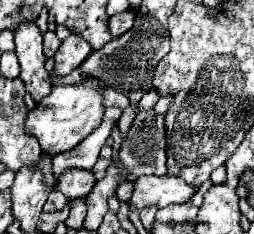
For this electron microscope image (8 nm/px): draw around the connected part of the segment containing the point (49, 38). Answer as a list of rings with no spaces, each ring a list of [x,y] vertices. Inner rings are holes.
[[[45,32],[45,36],[43,36],[43,46],[45,46],[45,56],[47,56],[47,58],[53,58],[53,56],[55,56],[59,44],[61,44],[61,42],[59,42],[59,38],[57,38],[55,32]]]

